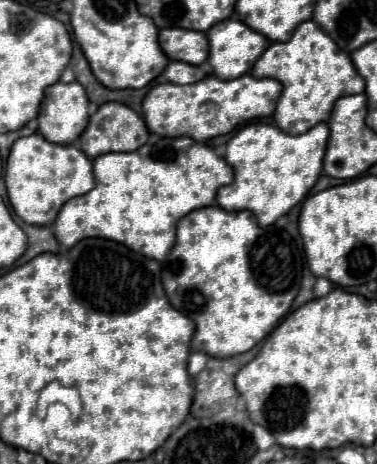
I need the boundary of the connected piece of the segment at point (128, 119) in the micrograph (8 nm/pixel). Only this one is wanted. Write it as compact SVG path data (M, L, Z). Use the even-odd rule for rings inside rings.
M104 103L92 117L90 123L86 127L86 131L80 137L80 149L90 157L96 159L98 155L104 153L112 153L112 151L136 151L138 147L142 147L148 141L148 127L144 123L144 119L132 111L130 107L122 105L122 103Z

